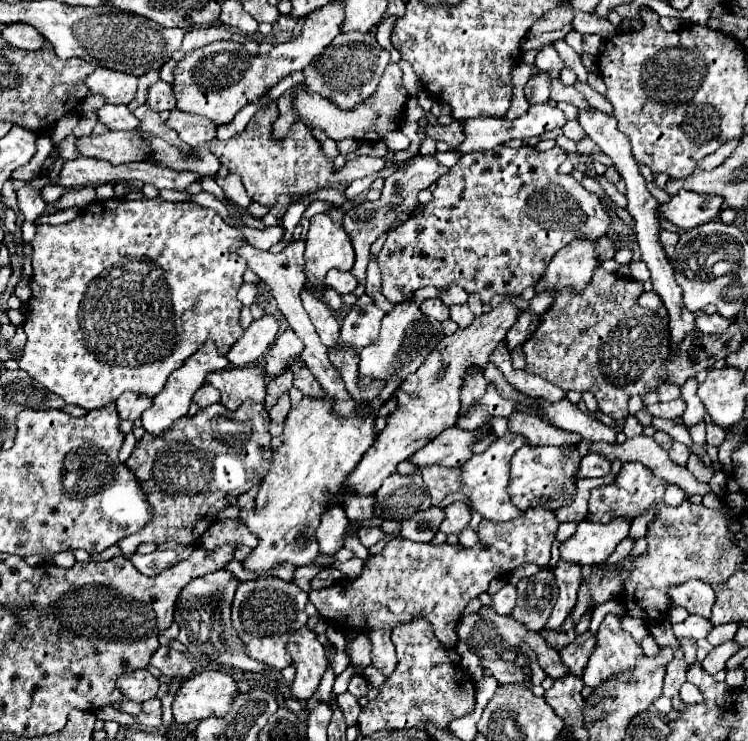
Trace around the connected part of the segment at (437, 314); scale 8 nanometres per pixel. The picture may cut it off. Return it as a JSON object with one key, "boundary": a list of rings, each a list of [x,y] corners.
{"boundary":[[[426,299],[426,301],[420,305],[420,311],[422,311],[426,317],[434,317],[434,319],[438,319],[438,321],[448,319],[448,307],[446,307],[440,299]]]}

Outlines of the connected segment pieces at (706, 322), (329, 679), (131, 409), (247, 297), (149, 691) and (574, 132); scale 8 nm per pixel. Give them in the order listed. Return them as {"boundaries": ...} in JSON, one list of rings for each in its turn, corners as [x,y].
{"boundaries":[[[[714,313],[714,315],[698,315],[696,317],[696,329],[702,331],[702,333],[724,333],[728,329],[732,321],[730,319],[724,319],[720,313]]],[[[328,663],[328,669],[326,669],[324,673],[324,677],[322,678],[322,681],[320,682],[320,685],[318,686],[317,691],[315,694],[307,701],[306,707],[307,709],[312,709],[315,707],[317,702],[323,702],[331,705],[331,698],[332,698],[332,687],[335,680],[336,675],[334,674],[334,671]]],[[[124,393],[118,401],[116,401],[116,409],[120,419],[138,419],[142,415],[142,411],[148,409],[148,405],[152,405],[150,397],[140,397],[134,393]]],[[[242,283],[238,289],[238,299],[242,301],[242,305],[252,305],[254,303],[254,295],[256,295],[256,285],[254,283]]],[[[138,669],[138,671],[130,671],[130,673],[120,675],[116,685],[124,693],[124,697],[142,703],[142,701],[156,697],[160,681],[148,669]]],[[[569,120],[562,128],[563,134],[574,142],[580,141],[586,136],[586,132],[582,129],[577,120]]]]}

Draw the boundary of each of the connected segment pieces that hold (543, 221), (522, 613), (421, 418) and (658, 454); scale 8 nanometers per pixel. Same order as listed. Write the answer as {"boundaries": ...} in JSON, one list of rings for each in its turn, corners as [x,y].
{"boundaries":[[[[498,145],[492,151],[462,155],[460,161],[436,181],[432,201],[422,205],[420,213],[388,231],[386,243],[378,255],[384,297],[390,303],[400,303],[426,285],[434,285],[436,289],[460,285],[466,293],[478,293],[482,303],[490,303],[498,293],[520,295],[542,277],[554,253],[570,241],[586,239],[594,243],[600,239],[610,223],[606,205],[600,197],[588,193],[572,175],[562,175],[558,171],[566,157],[568,153],[558,145],[548,151],[536,151],[524,145],[520,149]]],[[[542,569],[532,577],[522,579],[518,585],[518,601],[512,617],[528,623],[532,631],[540,631],[558,601],[558,585],[552,571]]],[[[504,301],[500,307],[494,307],[490,313],[484,313],[480,319],[474,319],[470,327],[466,329],[458,329],[454,335],[444,337],[434,351],[428,355],[428,359],[418,367],[416,373],[408,375],[404,379],[404,385],[400,387],[400,393],[396,395],[396,409],[388,415],[388,423],[386,427],[378,433],[376,443],[364,453],[362,461],[356,465],[356,469],[348,475],[346,479],[346,489],[344,491],[352,491],[358,495],[370,495],[376,493],[376,489],[380,489],[382,479],[386,479],[388,475],[392,475],[396,471],[396,463],[406,461],[408,457],[412,457],[412,453],[416,453],[416,449],[420,449],[420,445],[426,445],[432,437],[436,437],[438,433],[442,433],[444,429],[452,427],[458,421],[458,411],[460,411],[460,385],[464,385],[464,373],[468,373],[468,365],[476,365],[476,369],[484,369],[488,365],[490,353],[498,347],[498,343],[506,337],[508,329],[516,323],[518,317],[518,309]]],[[[640,435],[634,439],[626,439],[622,445],[610,445],[610,443],[592,443],[590,451],[598,451],[610,461],[620,459],[622,463],[626,461],[638,461],[646,465],[656,477],[678,485],[680,489],[688,491],[688,495],[704,495],[710,491],[706,483],[696,481],[696,477],[686,469],[676,465],[664,447],[660,447],[652,437]]]]}

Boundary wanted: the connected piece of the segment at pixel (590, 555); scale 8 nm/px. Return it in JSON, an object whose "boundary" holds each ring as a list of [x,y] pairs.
{"boundary":[[[614,519],[608,525],[580,521],[576,533],[560,543],[560,559],[578,565],[600,565],[628,535],[630,519]]]}

